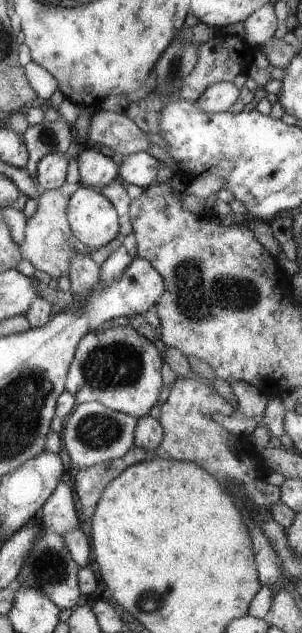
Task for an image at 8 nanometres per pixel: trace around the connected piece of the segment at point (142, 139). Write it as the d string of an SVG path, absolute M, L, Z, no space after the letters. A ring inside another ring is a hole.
M99 108L90 118L86 135L96 147L106 145L120 155L150 151L152 144L148 134L134 123L126 112L109 112Z

